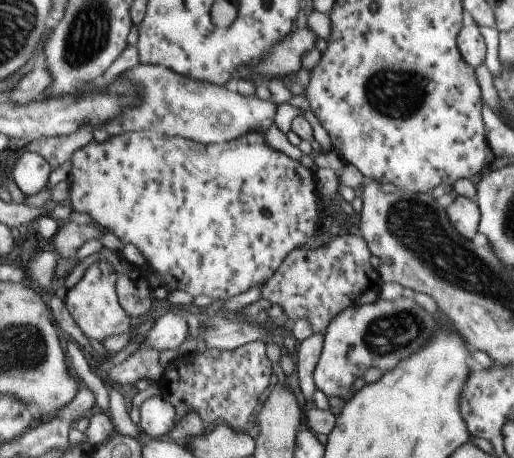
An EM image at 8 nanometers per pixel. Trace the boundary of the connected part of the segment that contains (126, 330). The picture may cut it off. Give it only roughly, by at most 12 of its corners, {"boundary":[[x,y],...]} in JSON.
{"boundary":[[90,264],[65,305],[90,338],[130,334],[117,273]]}

